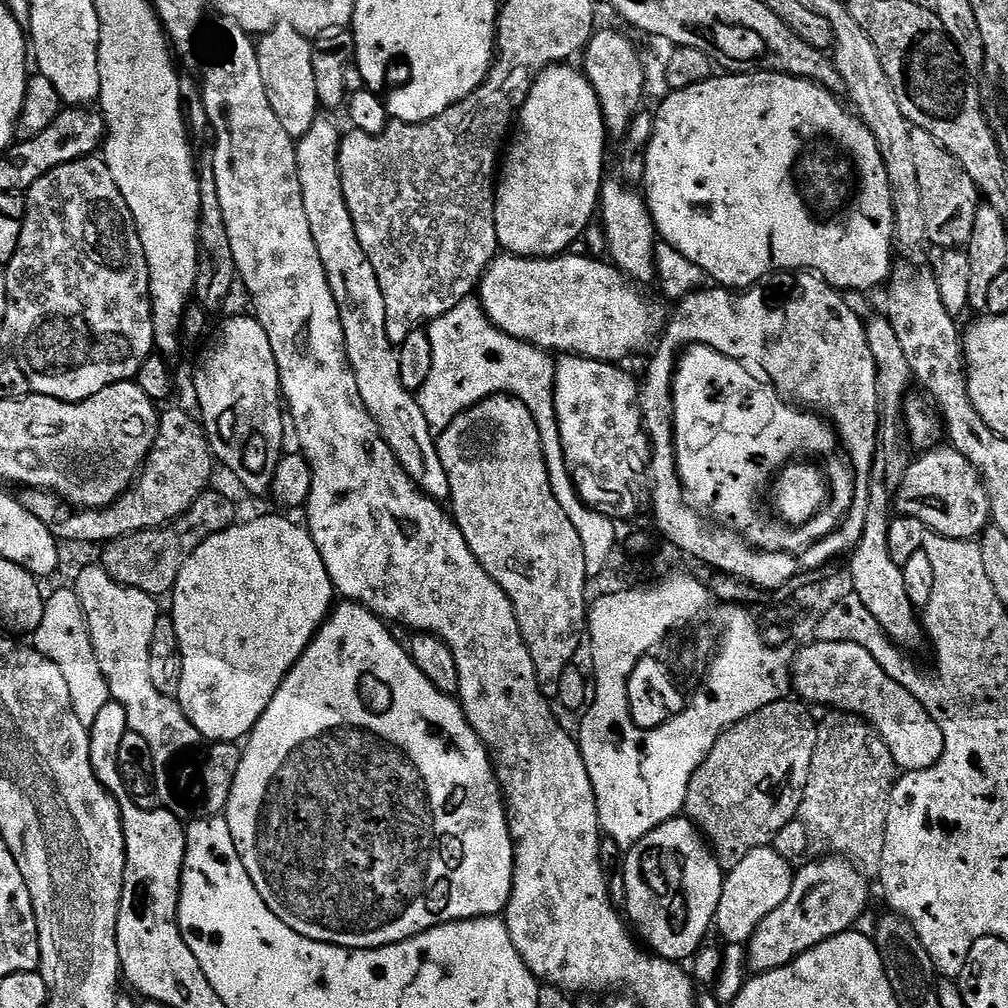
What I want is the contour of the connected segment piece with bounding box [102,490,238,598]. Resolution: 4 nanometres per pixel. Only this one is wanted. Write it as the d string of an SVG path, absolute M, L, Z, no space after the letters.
M209 490L194 502L190 511L179 520L162 528L152 528L149 532L135 532L132 536L123 536L121 540L114 540L103 549L104 567L119 584L128 588L142 590L148 596L157 598L162 594L171 593L178 582L178 574L182 574L182 566L216 532L225 532L226 529L237 523L236 504L228 496L220 492Z

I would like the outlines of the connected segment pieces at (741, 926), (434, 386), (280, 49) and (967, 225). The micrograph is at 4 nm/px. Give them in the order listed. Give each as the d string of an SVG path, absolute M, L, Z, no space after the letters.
M769 846L754 850L738 866L730 869L724 881L723 903L717 909L715 931L720 931L732 944L747 945L761 922L774 914L774 910L778 910L786 898L790 898L794 868L788 864L791 864L789 857Z
M472 298L454 306L454 310L450 310L445 316L439 316L438 319L431 321L431 328L433 369L430 370L428 380L419 389L418 399L420 409L426 414L428 425L433 430L448 428L450 422L454 422L454 418L458 418L475 404L489 400L491 396L507 394L521 400L532 411L532 416L540 427L541 436L560 432L556 421L556 360L549 353L497 328L488 319L483 307Z
M281 26L259 37L258 51L262 78L268 87L270 106L274 106L278 122L282 122L282 130L286 130L286 134L294 138L305 136L318 118L319 112L316 111L321 111L322 108L314 82L313 41L303 32L290 26Z
M920 134L915 137L914 161L921 186L921 202L928 219L931 243L940 248L955 249L955 244L967 245L976 227L976 217L981 211L982 193L955 157L942 147L933 136Z

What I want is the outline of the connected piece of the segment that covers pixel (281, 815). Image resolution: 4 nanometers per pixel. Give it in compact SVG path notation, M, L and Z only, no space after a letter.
M351 602L337 603L300 661L280 684L262 718L253 726L243 745L238 774L230 790L226 819L238 854L246 866L246 874L250 874L258 894L262 894L262 902L266 902L266 906L270 906L290 930L306 938L381 948L455 920L499 917L512 896L516 850L512 831L508 829L504 794L496 781L496 769L492 767L488 747L468 725L463 707L451 695L439 692L431 684L412 660L409 649L392 637L391 630L368 608Z

